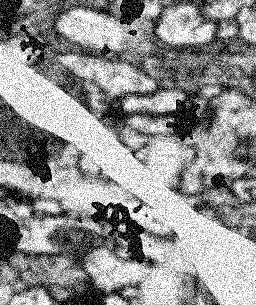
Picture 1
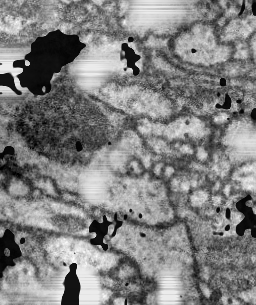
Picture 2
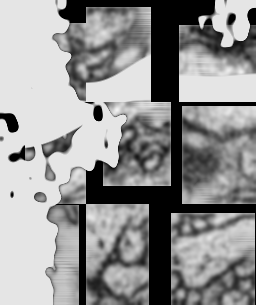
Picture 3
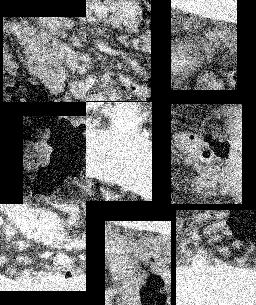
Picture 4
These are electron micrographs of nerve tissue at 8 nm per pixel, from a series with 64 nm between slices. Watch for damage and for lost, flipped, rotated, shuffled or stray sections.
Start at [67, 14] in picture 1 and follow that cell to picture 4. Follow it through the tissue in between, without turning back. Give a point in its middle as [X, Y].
[28, 155]

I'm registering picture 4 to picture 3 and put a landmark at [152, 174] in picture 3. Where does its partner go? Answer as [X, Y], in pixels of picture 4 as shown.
[222, 257]

